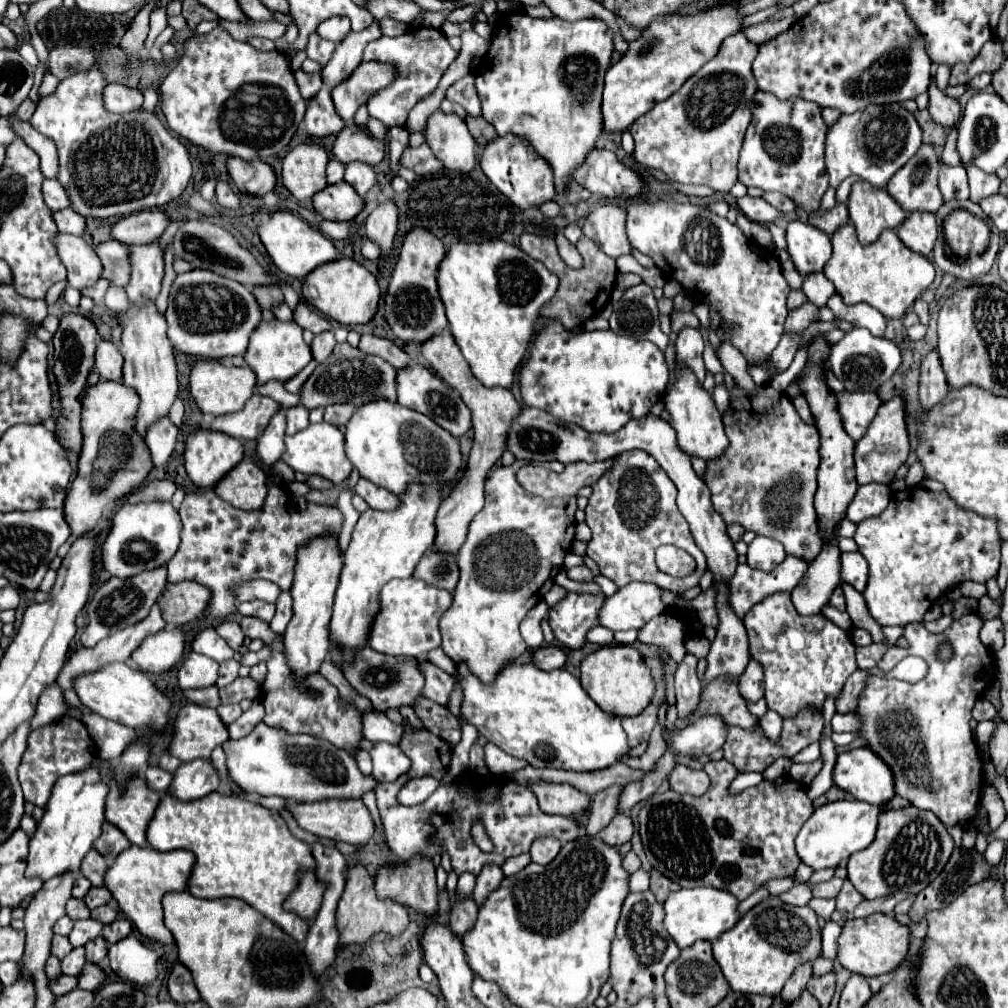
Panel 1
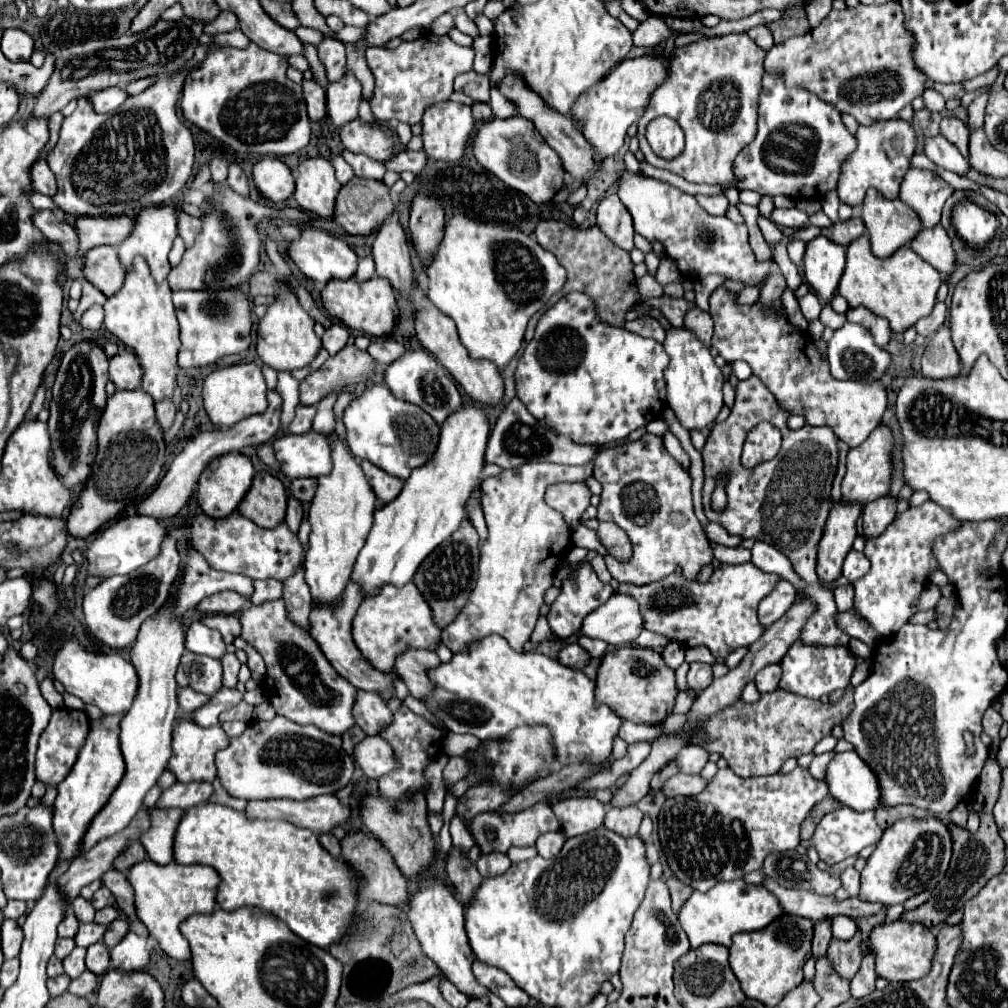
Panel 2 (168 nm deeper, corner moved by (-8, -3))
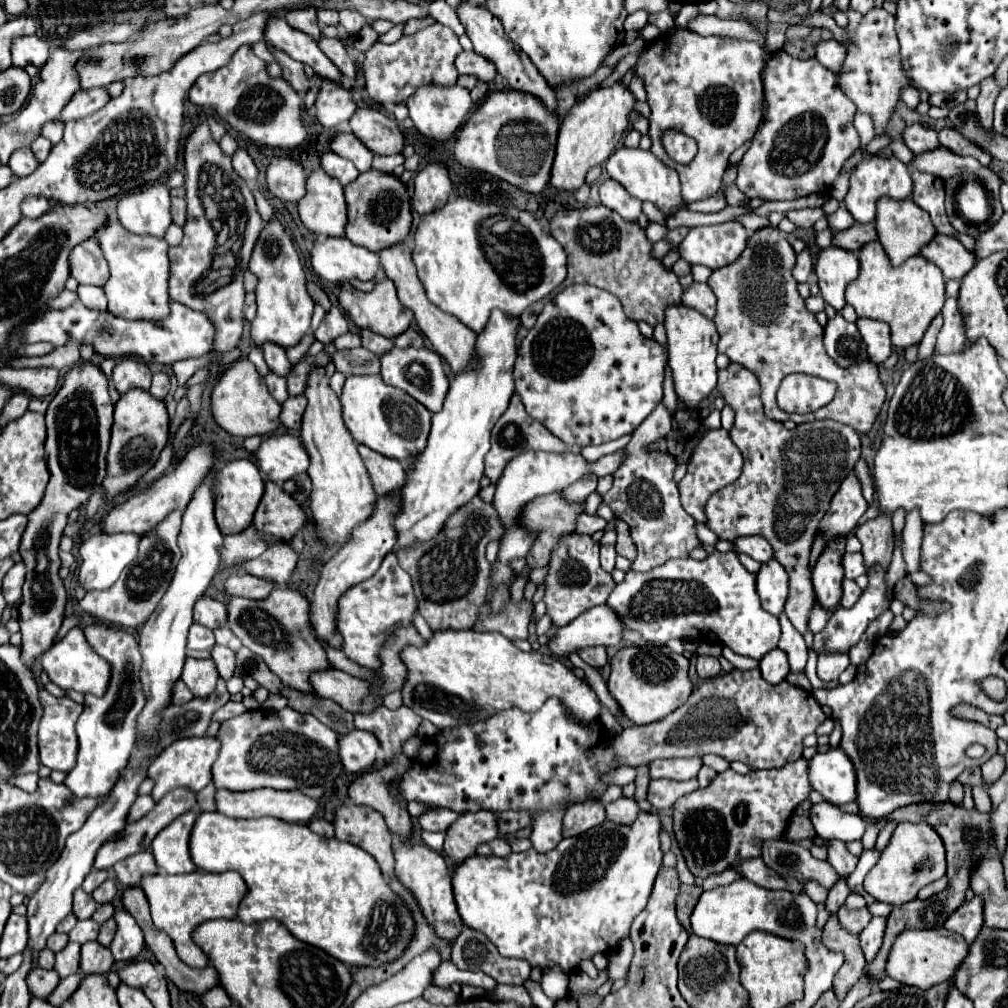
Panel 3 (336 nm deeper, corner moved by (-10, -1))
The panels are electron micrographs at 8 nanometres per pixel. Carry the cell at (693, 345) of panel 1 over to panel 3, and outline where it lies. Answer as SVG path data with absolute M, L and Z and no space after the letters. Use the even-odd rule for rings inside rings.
M693 282L689 288L683 290L681 302L689 308L695 308L697 312L701 312L707 318L715 316L715 294L711 292L711 288L707 284Z

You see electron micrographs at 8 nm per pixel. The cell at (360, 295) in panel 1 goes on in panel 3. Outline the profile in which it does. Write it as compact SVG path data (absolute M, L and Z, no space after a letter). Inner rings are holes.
M381 280L375 284L375 288L371 292L359 292L355 290L351 284L343 284L341 286L341 294L339 294L339 304L345 310L345 314L359 326L359 328L367 328L371 332L377 332L381 336L387 338L395 338L399 334L403 334L411 322L413 322L413 312L409 308L403 308L399 298L397 298L397 290L395 284L391 280Z

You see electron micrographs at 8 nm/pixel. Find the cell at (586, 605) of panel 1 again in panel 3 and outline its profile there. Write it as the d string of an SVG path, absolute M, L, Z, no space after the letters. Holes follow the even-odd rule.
M567 532L567 536L559 538L549 560L549 570L545 576L545 596L547 614L553 618L553 624L565 626L585 610L605 604L607 596L615 588L615 582L609 572L605 572L599 564L599 544L591 540L589 534Z

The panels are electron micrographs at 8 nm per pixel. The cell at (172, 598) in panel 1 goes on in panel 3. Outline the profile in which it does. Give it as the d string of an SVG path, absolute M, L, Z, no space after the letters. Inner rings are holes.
M231 574L225 586L227 596L247 596L253 600L259 598L267 598L269 592L275 588L275 584L271 584L271 580L259 580L255 576L247 576L247 574Z

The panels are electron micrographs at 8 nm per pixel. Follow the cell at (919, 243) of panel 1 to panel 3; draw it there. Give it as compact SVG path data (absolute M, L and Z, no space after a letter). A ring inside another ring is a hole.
M937 234L931 244L927 244L921 254L933 262L945 276L945 280L961 280L975 264L973 252L963 248L957 238Z

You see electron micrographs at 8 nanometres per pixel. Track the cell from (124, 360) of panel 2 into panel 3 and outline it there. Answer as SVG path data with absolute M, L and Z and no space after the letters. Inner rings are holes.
M123 358L113 368L113 384L117 392L125 394L131 388L143 388L149 390L151 386L151 370L145 366L145 362L137 358Z

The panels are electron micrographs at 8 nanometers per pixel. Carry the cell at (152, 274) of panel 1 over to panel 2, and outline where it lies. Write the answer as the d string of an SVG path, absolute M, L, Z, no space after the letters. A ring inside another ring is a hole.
M151 206L151 208L145 208L135 220L137 220L137 224L135 224L131 236L117 248L119 260L121 260L123 268L129 270L129 266L133 266L133 258L141 256L141 258L145 258L155 282L163 282L171 270L171 266L167 262L167 254L177 236L177 216L171 206Z

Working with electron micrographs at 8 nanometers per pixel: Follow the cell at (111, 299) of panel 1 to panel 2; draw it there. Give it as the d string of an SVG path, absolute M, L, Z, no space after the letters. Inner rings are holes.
M79 276L81 284L83 284L83 296L81 296L81 304L79 304L79 312L85 312L89 306L93 304L105 304L107 302L107 296L101 294L91 282L87 282L83 276Z

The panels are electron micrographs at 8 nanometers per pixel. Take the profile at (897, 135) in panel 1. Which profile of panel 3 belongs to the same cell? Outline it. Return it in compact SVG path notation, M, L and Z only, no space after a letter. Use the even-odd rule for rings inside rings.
M871 156L865 162L861 162L857 166L857 170L853 172L851 188L849 188L849 194L845 196L845 206L851 212L851 216L855 218L855 222L869 224L875 220L875 204L881 196L889 196L893 200L907 200L907 198L911 198L911 190L913 190L913 182L911 182L909 170L903 162L899 162L897 158Z

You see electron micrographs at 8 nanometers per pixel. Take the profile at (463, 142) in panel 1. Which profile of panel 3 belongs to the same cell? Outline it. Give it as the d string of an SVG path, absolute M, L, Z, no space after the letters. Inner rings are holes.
M427 84L419 90L415 90L409 100L405 102L407 110L409 110L409 118L413 120L415 128L427 136L427 138L435 138L435 140L445 140L449 138L465 120L467 114L473 108L473 100L469 96L469 90L453 84L453 86L437 86L437 84Z

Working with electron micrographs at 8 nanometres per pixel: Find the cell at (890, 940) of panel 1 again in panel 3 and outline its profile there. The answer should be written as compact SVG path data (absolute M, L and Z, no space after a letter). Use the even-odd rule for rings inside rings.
M945 928L903 930L889 952L887 974L901 984L925 990L925 988L931 988L935 984L951 980L955 976L957 968L967 958L967 954L969 954L969 944L959 934L947 932Z

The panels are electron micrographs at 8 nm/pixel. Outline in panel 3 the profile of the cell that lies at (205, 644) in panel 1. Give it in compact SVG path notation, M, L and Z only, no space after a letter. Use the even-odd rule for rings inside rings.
M191 624L189 636L187 636L187 648L191 650L209 650L215 644L213 630L201 626L201 624Z

